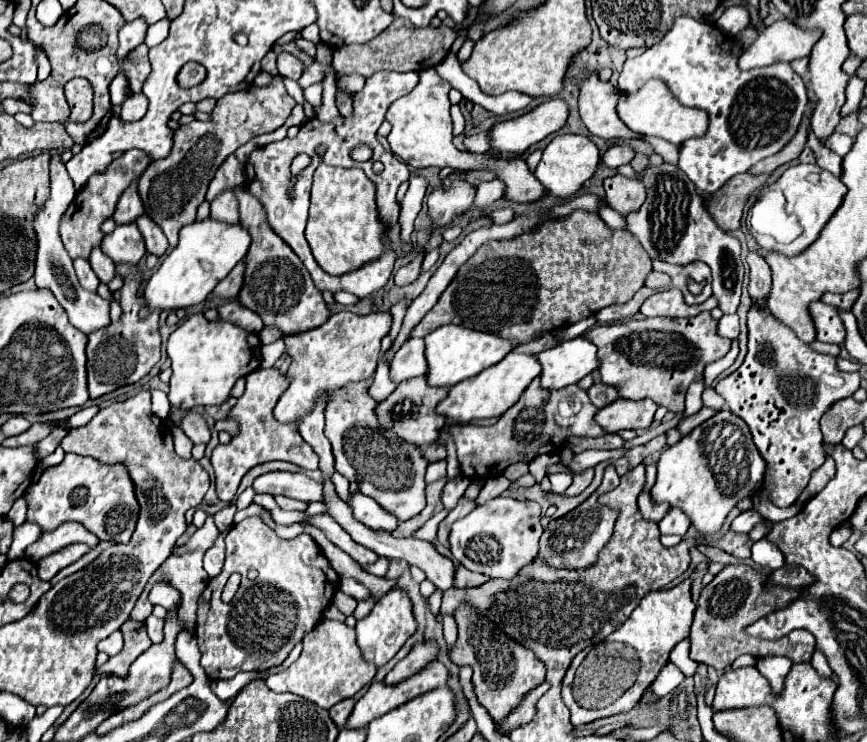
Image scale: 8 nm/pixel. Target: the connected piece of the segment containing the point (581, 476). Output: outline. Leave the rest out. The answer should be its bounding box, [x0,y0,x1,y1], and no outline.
[565,468,593,496]

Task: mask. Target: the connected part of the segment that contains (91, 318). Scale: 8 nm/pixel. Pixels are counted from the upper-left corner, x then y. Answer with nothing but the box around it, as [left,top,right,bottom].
[35,154,111,334]

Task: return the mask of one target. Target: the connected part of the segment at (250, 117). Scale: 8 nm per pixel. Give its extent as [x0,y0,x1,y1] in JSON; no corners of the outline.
[139,76,295,246]

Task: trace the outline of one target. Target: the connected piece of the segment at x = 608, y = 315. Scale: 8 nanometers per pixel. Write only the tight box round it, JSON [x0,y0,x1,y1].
[595,286,653,324]

